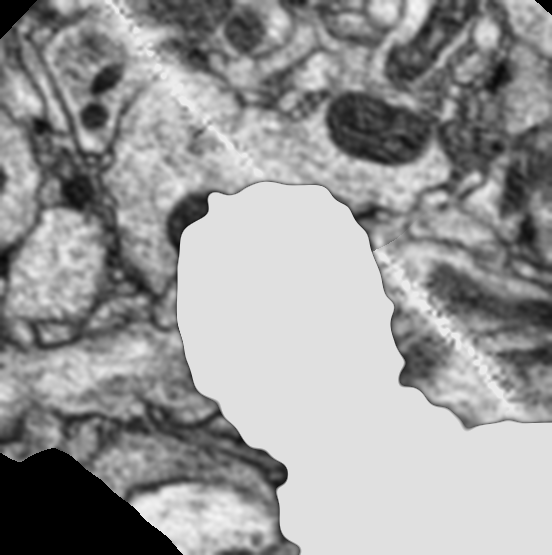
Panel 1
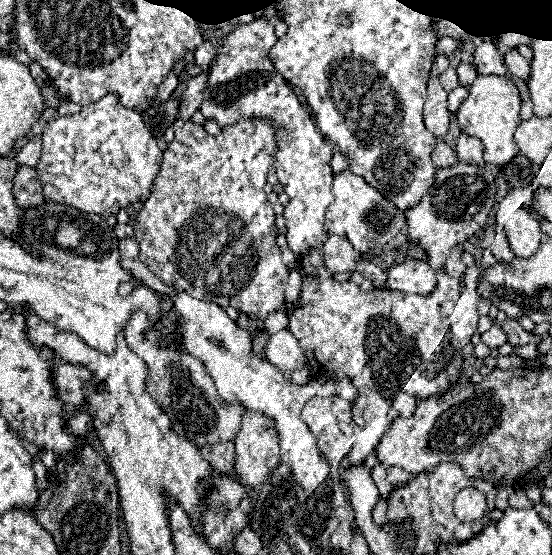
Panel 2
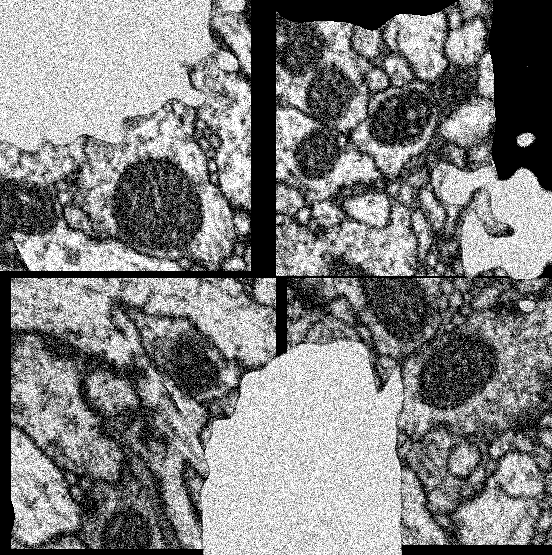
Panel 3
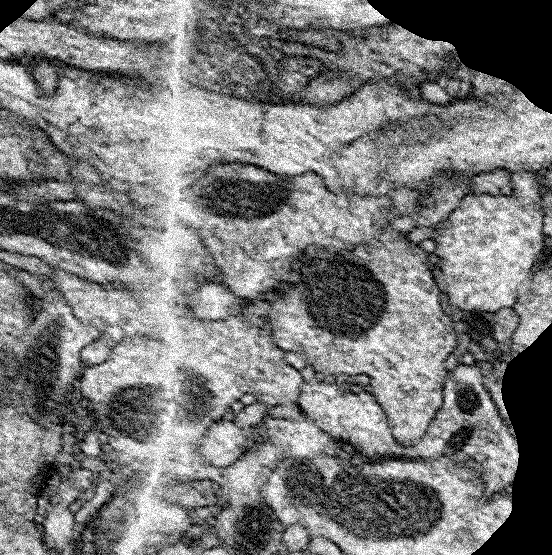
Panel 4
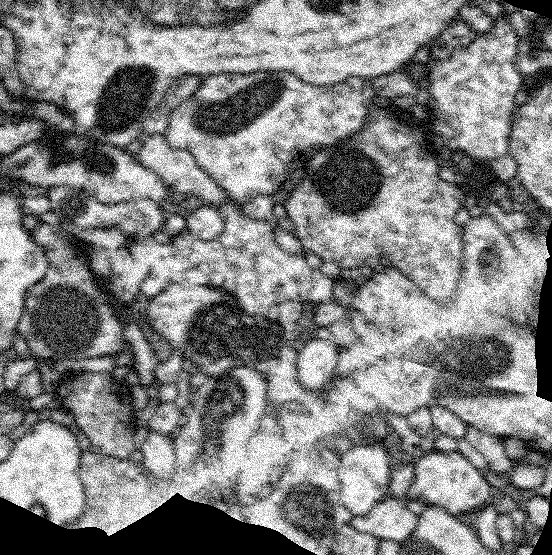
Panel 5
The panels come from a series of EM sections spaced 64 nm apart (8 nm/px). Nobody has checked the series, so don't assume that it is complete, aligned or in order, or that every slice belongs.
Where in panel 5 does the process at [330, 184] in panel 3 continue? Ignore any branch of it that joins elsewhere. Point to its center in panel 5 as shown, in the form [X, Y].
[342, 330]

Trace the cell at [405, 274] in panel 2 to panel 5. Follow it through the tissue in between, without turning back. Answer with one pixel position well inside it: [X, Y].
[315, 363]

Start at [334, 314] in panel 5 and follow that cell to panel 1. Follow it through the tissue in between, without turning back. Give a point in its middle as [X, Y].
[257, 96]

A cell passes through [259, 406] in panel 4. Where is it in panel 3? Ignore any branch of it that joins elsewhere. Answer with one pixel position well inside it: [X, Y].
[329, 214]

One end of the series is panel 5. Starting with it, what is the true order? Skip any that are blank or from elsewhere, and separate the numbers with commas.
5, 1, 4, 2, 3

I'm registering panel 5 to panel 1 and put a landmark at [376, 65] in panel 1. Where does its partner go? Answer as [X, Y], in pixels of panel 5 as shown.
[253, 393]

